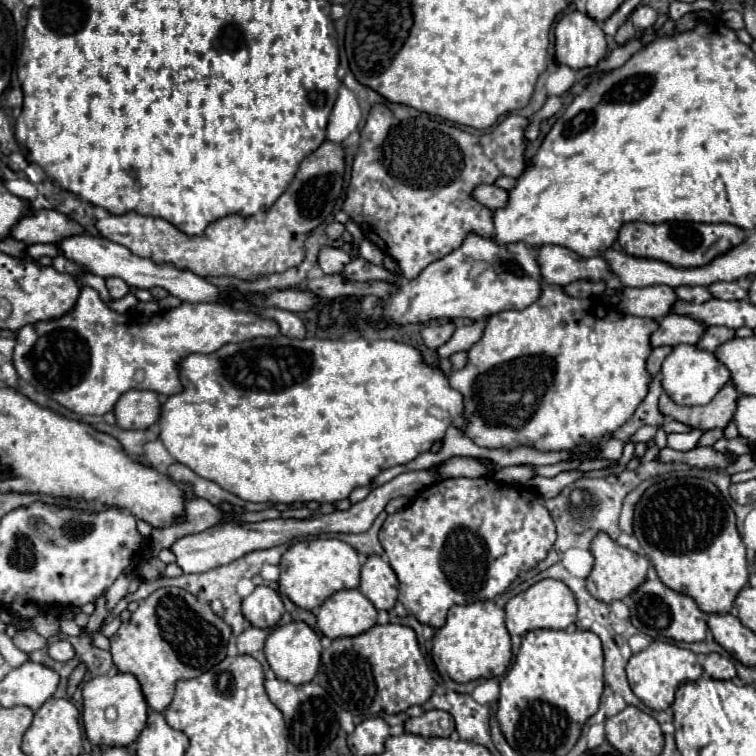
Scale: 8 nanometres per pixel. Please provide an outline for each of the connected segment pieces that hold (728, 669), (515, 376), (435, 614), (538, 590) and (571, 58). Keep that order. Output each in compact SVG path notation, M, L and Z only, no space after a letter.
M709 653L703 663L703 669L713 679L735 679L737 677L733 661L729 661L727 657L721 657L719 653Z
M543 285L541 297L517 311L501 311L497 315L491 315L487 319L487 325L483 329L481 339L467 351L467 365L463 369L451 369L449 371L449 385L459 391L463 395L463 417L465 417L465 435L479 447L487 447L487 449L515 449L515 447L529 447L529 449L537 449L537 451L573 451L581 445L595 445L601 441L603 435L613 433L615 429L619 429L625 421L629 421L637 409L637 405L645 399L649 383L651 383L651 375L645 369L645 361L651 353L651 349L647 349L647 337L651 337L651 333L655 331L655 321L647 319L647 317L627 317L623 313L619 313L615 307L605 305L601 299L575 299L575 297L567 297L563 293L563 289L555 289L549 285Z
M489 477L437 481L409 507L387 515L379 531L389 565L399 579L399 601L419 623L433 629L445 625L451 605L485 601L503 593L523 569L529 571L547 557L555 539L555 523L543 497L527 487L523 493L501 489Z
M543 579L529 587L527 591L515 595L507 605L505 605L505 625L509 635L519 635L523 637L527 631L535 629L567 629L569 625L575 623L577 617L577 605L571 589L563 585L563 581L557 579Z
M585 13L563 15L555 25L555 59L575 71L595 67L607 55L607 41L601 27Z

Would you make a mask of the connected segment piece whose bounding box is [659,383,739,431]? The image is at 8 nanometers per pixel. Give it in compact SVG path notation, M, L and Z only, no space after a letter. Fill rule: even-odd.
M727 383L707 405L701 407L685 407L685 405L675 405L671 401L671 397L667 397L665 393L659 397L659 411L663 415L673 417L679 423L689 425L691 429L723 429L733 413L735 413L735 401L739 399L737 389Z

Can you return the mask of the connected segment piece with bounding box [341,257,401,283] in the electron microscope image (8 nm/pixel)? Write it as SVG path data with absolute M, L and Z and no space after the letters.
M353 257L351 263L341 271L345 281L401 281L399 275L393 275L385 267L373 265L363 257Z

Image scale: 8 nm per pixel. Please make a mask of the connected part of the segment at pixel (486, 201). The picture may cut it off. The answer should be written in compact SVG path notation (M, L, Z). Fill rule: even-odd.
M477 185L471 191L471 197L475 201L479 201L481 205L485 205L487 209L499 209L499 207L507 205L507 191L495 187L495 185Z

